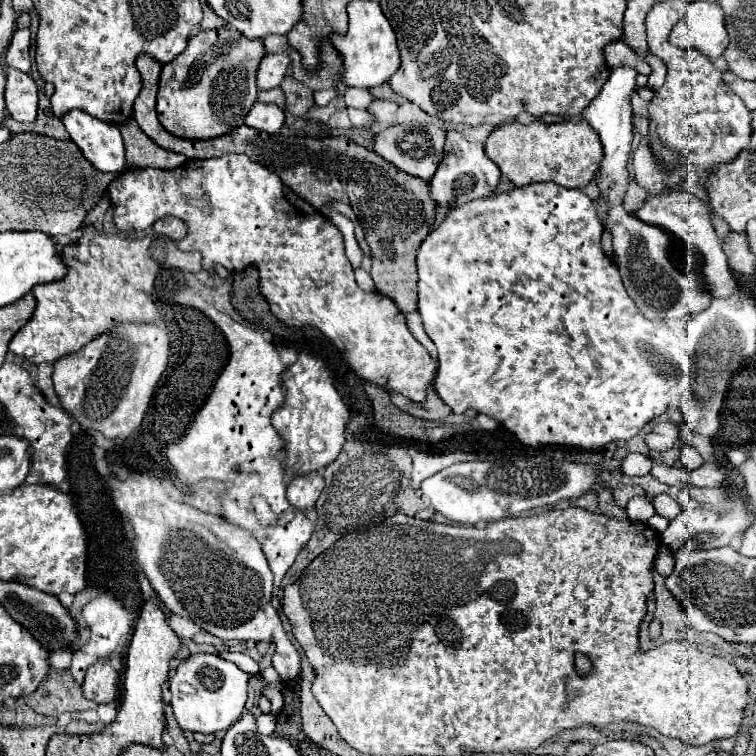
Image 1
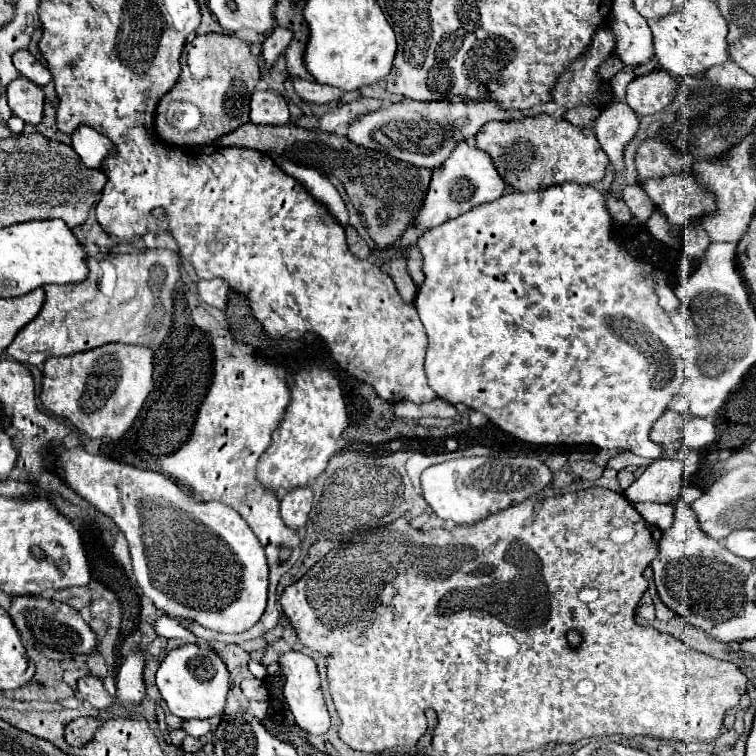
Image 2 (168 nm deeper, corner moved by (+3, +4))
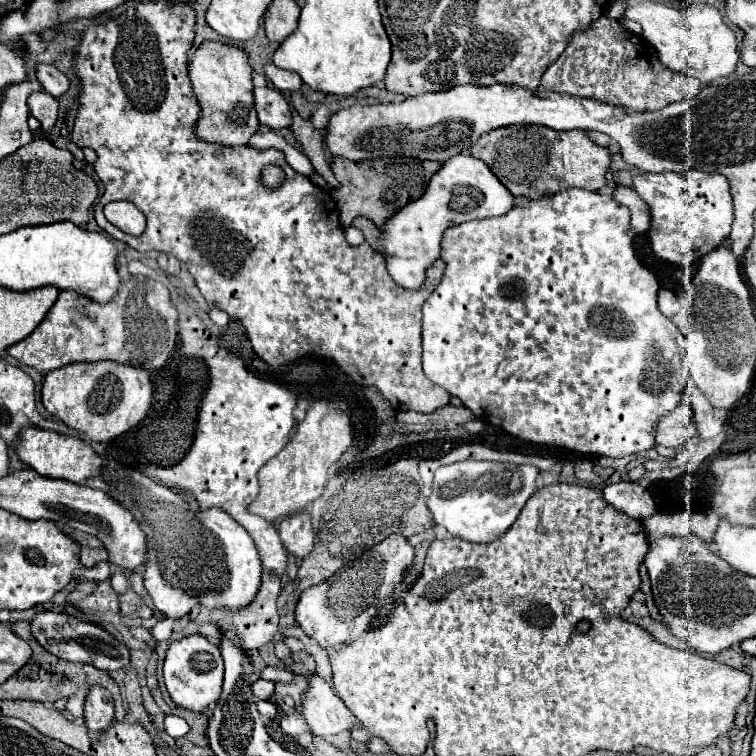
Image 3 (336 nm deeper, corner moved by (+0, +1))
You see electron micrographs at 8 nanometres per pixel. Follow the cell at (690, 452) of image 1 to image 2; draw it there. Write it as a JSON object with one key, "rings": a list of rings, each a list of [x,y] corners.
{"rings":[[[692,418],[684,428],[684,442],[692,450],[702,450],[716,440],[714,422],[708,418]]]}

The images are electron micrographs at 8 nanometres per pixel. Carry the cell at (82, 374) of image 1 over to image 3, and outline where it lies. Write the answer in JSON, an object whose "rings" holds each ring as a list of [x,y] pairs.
{"rings":[[[115,361],[63,365],[45,375],[41,391],[43,407],[51,415],[93,441],[111,441],[133,429],[147,415],[151,397],[153,385],[149,371]]]}

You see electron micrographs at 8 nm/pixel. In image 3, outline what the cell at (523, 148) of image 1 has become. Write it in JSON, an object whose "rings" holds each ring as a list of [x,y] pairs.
{"rings":[[[509,125],[483,133],[471,145],[471,155],[487,163],[513,195],[527,199],[539,199],[573,187],[599,191],[607,183],[605,173],[611,165],[609,149],[593,143],[585,131],[553,131],[541,125]]]}

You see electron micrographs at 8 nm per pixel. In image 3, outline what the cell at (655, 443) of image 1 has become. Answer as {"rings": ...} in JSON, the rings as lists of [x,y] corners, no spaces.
{"rings":[[[683,399],[669,415],[661,419],[657,425],[655,441],[663,447],[681,447],[689,439],[695,437],[695,423],[693,423],[693,409],[687,399]]]}

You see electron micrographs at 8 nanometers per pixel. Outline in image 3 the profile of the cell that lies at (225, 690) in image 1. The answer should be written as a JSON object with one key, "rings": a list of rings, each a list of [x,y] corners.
{"rings":[[[189,635],[169,645],[163,665],[163,677],[165,687],[179,709],[203,713],[207,709],[213,709],[213,705],[219,701],[223,685],[223,659],[219,655],[219,649],[211,645],[203,635]]]}

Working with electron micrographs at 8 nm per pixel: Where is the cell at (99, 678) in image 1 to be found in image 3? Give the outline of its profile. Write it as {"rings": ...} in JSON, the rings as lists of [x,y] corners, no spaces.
{"rings":[[[95,685],[89,689],[85,699],[85,723],[89,727],[91,739],[97,739],[97,733],[107,729],[113,721],[113,699],[107,689]]]}

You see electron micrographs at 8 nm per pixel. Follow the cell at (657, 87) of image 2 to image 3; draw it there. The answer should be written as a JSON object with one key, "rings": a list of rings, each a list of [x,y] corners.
{"rings":[[[599,17],[587,31],[575,33],[563,55],[543,73],[541,85],[547,91],[595,99],[633,111],[659,111],[669,103],[695,97],[701,89],[701,81],[667,69],[641,35],[623,29],[619,21],[609,17]]]}

